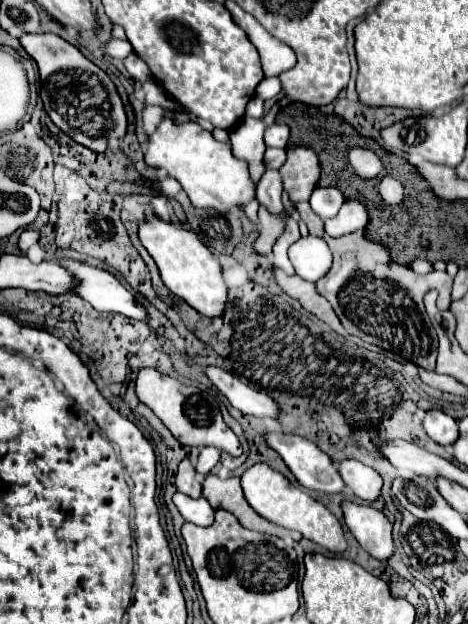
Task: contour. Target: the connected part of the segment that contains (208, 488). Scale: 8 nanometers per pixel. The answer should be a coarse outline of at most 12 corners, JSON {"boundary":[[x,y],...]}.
{"boundary":[[205,477],[203,497],[251,531],[301,539],[249,507],[239,477]]}

